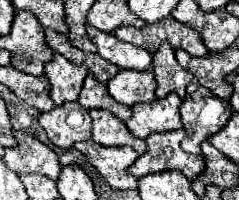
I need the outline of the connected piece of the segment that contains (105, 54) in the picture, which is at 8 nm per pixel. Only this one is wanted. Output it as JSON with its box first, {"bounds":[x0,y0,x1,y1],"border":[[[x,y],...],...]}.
{"bounds":[87,25,151,71],"border":[[[87,25],[87,35],[97,45],[97,53],[109,63],[115,63],[121,69],[127,67],[137,71],[145,71],[151,67],[151,55],[145,49],[123,43],[113,33],[103,33],[91,25]]]}

